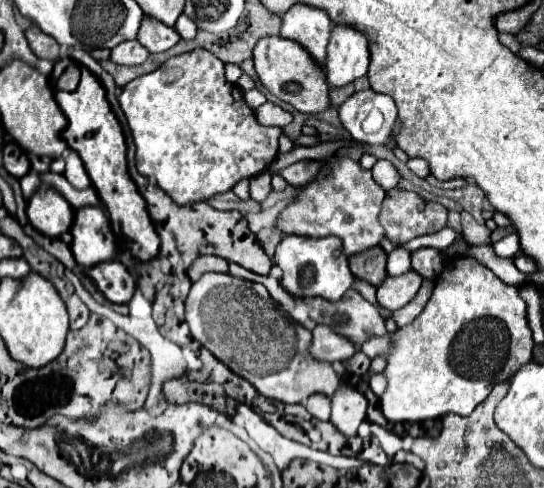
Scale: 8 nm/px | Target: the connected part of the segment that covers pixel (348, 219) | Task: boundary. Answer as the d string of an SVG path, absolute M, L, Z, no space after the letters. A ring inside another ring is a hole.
M332 154L326 160L326 172L316 174L306 186L296 186L294 200L278 214L276 230L280 236L336 236L342 240L340 254L352 256L380 246L384 228L378 222L378 214L386 192L372 178L370 170L364 170L350 156Z

